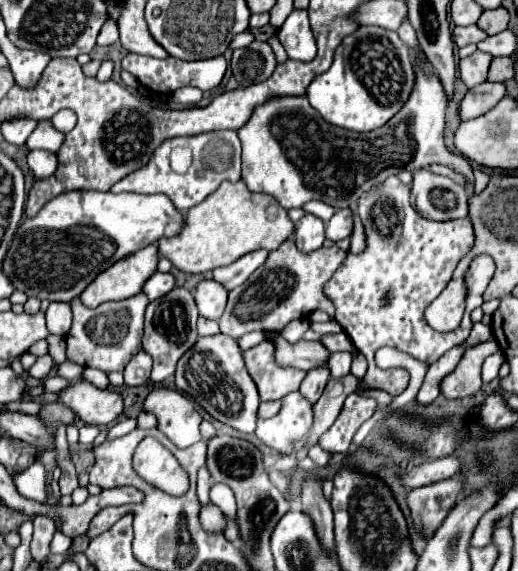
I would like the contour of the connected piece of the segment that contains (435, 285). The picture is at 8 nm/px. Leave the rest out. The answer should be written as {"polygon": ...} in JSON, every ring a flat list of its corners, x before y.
{"polygon":[[388,177,388,181,374,185,368,193,364,193,364,197,360,197,358,215,366,231,366,249,358,255,348,251,340,269,336,269,332,279,324,285,324,293,330,301,334,301,336,321,350,335,356,349,368,359,364,383,368,387,388,391,392,397,400,395,408,387,410,373,404,367,380,369,374,361,374,353,388,345,426,365,432,365,446,351,464,343,472,331,470,313,482,305,482,293,496,268,488,255,476,257,468,269,468,307,460,327,448,333,430,329,424,319,424,309,452,279,452,271,472,249,476,237,468,217,446,223,426,221,414,211,408,197,410,187,398,177]]}

